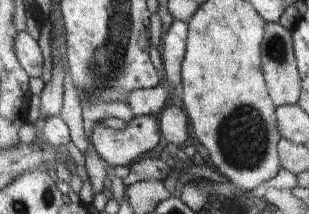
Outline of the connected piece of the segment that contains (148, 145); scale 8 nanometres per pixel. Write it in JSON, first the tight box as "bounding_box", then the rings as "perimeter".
{"bounding_box":[91,115,163,166],"perimeter":[[[155,115],[134,117],[124,130],[95,123],[91,140],[95,151],[107,164],[130,166],[145,152],[154,150],[163,137]]]}

